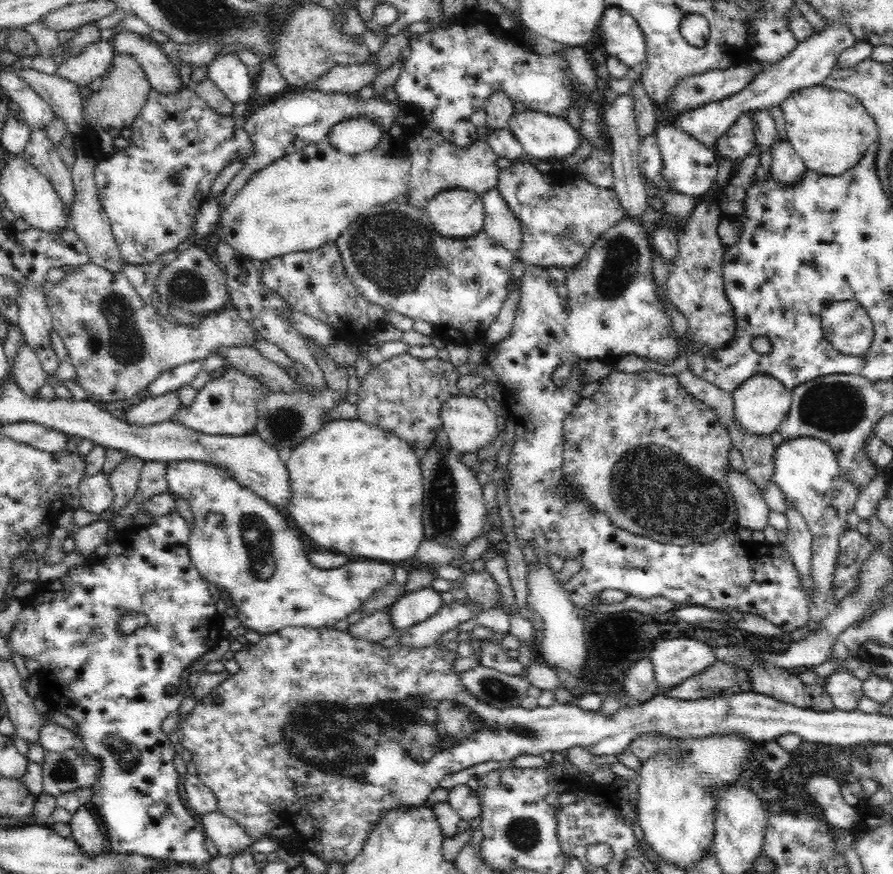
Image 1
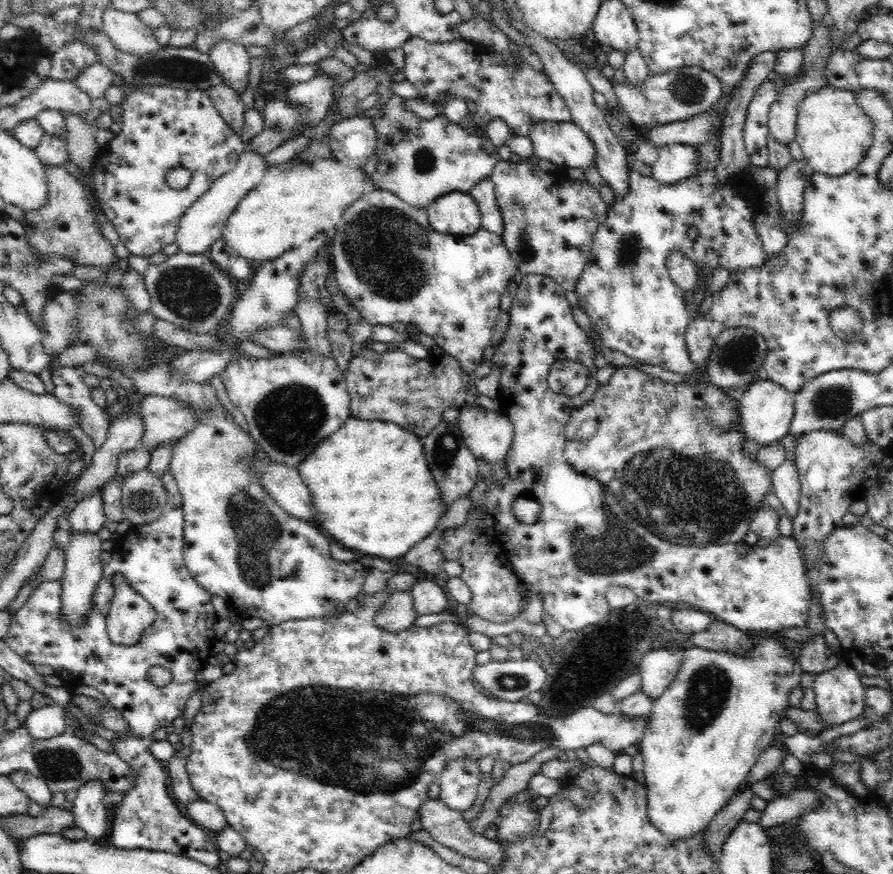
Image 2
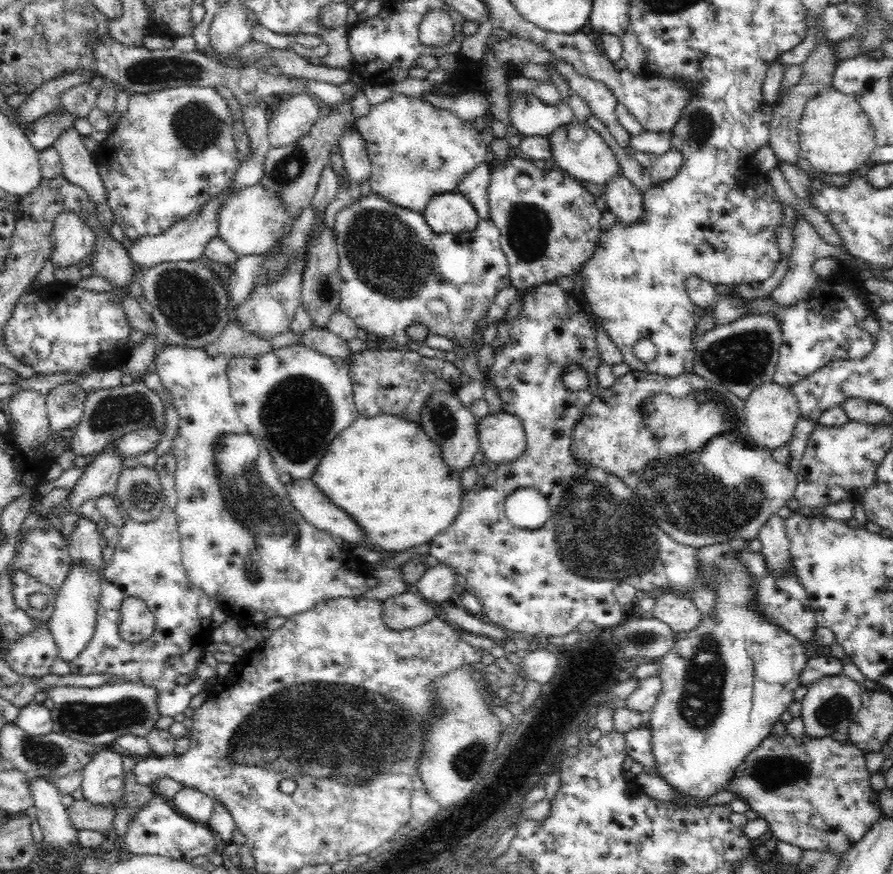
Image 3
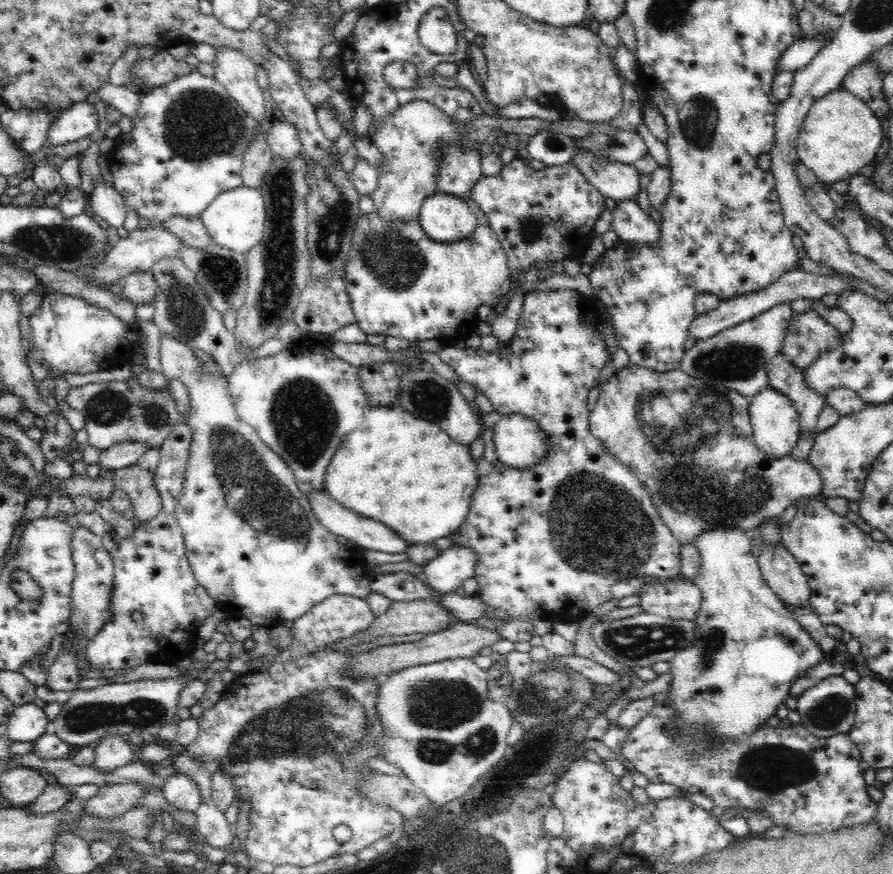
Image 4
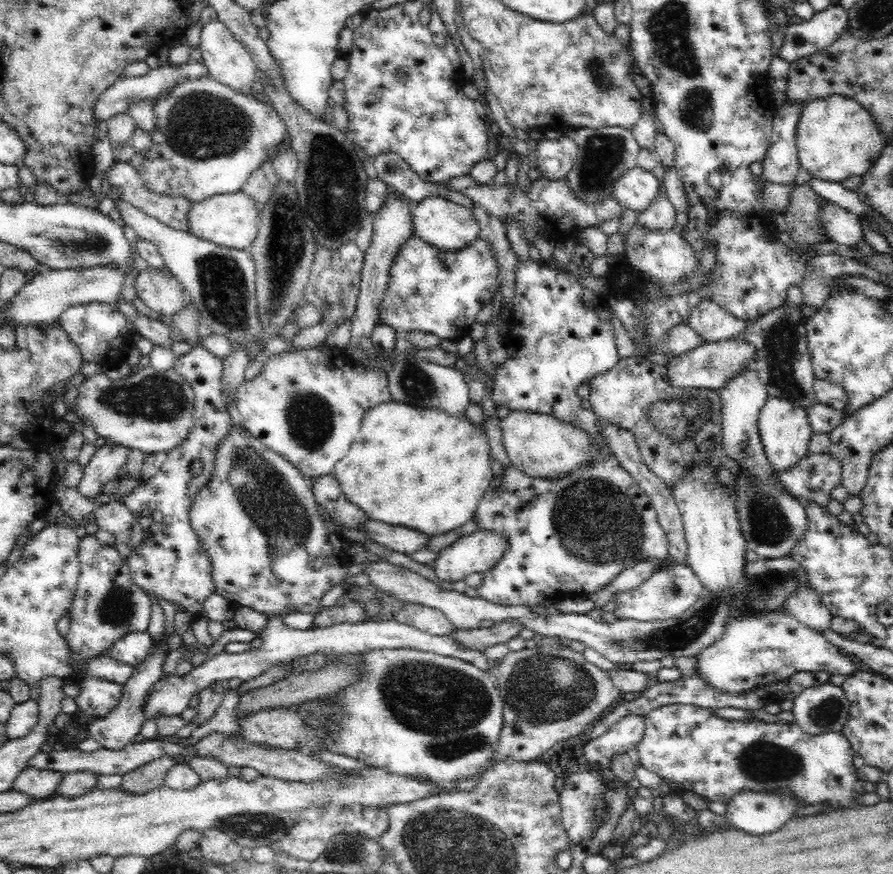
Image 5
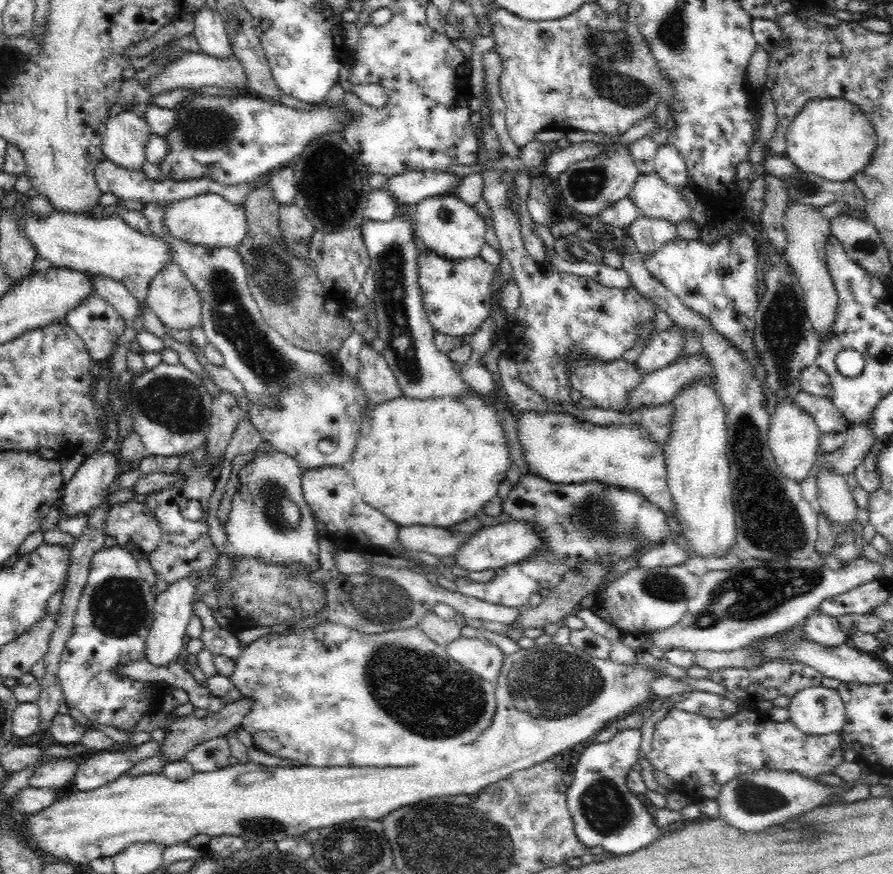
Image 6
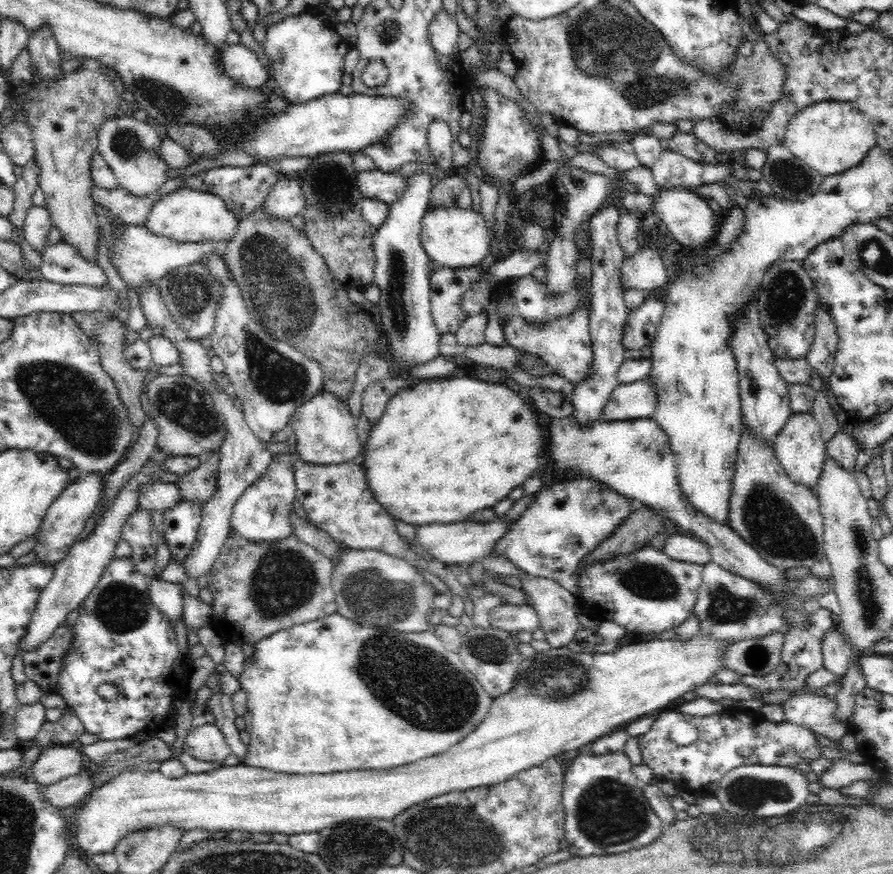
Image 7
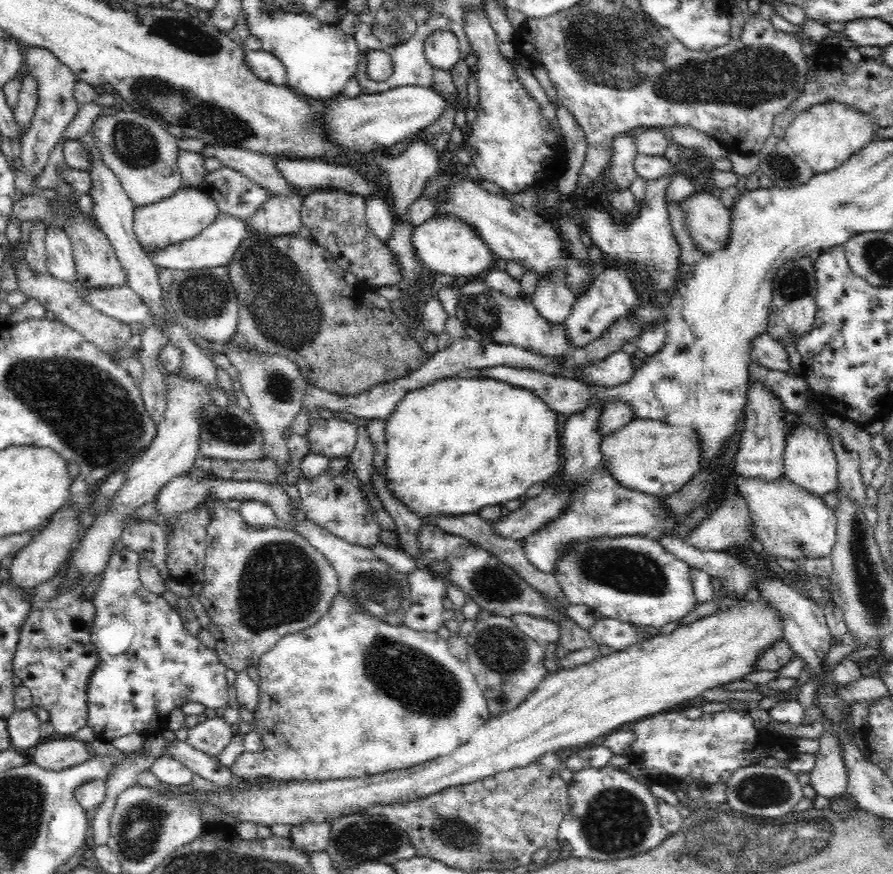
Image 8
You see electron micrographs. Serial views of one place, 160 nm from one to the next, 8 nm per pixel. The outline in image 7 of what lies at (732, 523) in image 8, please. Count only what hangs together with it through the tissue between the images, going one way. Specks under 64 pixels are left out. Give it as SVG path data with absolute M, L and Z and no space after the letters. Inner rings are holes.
M678 533L670 535L666 538L660 551L667 557L671 557L672 560L684 561L685 563L706 564L711 561L708 547L694 536Z

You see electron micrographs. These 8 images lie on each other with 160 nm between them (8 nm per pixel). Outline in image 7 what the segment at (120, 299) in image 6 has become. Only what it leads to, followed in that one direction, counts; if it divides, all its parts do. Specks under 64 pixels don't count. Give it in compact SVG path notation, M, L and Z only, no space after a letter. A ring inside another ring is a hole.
M64 239L42 252L42 278L63 285L109 287L108 277L97 263L90 264Z

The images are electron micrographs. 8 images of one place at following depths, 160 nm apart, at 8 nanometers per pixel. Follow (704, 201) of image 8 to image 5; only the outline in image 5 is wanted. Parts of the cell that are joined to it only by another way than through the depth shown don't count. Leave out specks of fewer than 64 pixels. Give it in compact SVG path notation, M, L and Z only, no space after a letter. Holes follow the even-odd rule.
M638 166L624 172L622 178L614 182L612 197L621 207L646 211L659 191L660 174Z

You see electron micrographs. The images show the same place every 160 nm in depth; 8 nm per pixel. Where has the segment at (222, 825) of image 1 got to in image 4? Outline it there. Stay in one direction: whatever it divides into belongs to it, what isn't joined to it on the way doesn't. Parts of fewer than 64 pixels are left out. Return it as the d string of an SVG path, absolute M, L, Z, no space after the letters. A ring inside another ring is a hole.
M177 772L166 779L161 790L168 803L178 811L196 813L202 804L202 794L197 782Z

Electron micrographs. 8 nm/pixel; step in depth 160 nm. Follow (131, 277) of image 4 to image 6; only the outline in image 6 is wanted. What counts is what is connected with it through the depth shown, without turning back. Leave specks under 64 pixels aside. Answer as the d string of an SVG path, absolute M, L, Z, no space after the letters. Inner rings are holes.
M168 263L162 271L156 272L148 283L145 301L152 312L160 318L164 327L174 330L189 330L201 323L201 300L195 285L184 275L183 269L176 263Z

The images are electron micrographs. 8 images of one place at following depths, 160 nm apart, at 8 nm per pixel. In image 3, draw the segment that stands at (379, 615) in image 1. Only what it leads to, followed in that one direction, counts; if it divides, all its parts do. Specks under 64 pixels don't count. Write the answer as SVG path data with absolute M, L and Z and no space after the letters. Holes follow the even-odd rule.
M408 591L394 596L388 596L383 600L384 624L392 630L401 631L420 626L420 624L432 620L436 610L428 604L420 595Z

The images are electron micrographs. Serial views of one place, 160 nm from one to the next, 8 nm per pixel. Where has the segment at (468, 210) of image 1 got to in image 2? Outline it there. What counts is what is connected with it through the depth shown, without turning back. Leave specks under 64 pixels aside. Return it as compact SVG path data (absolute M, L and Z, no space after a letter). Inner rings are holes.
M449 192L425 209L428 224L440 234L472 236L481 229L481 212L469 192Z

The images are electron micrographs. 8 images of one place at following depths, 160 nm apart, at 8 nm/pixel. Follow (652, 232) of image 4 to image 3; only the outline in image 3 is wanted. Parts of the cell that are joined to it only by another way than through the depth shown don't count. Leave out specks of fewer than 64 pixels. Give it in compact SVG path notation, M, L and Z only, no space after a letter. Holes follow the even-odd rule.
M621 169L604 184L603 190L607 208L614 213L617 220L632 224L638 216L642 216L642 192L636 189Z

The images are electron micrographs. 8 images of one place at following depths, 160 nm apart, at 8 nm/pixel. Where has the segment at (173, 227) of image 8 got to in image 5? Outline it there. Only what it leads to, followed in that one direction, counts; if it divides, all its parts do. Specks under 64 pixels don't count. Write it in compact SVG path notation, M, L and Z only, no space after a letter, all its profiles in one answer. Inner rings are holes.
M241 190L228 194L217 194L191 204L188 213L189 232L218 246L246 251L257 237L260 214L261 211L256 206L256 201Z

